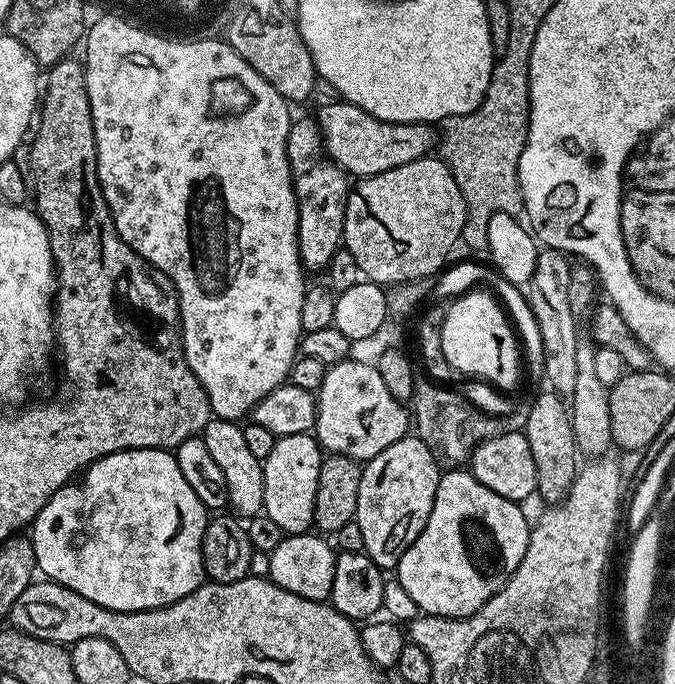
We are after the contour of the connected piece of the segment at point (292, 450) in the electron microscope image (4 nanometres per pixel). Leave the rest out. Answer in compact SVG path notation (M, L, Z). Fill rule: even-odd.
M303 432L277 439L276 445L264 461L263 515L274 518L285 534L309 531L313 527L314 494L318 490L318 474L322 449L315 435Z

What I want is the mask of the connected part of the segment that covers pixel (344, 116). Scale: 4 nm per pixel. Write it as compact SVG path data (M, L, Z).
M337 100L316 113L323 145L340 168L356 178L382 174L429 155L437 147L438 132L432 124L395 124L374 118L357 104Z

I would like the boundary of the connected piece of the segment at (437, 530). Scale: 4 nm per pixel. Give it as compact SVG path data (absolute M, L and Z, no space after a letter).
M448 470L441 475L430 518L394 569L400 584L406 586L406 594L414 598L421 613L457 618L473 616L510 579L518 562L522 562L522 554L526 554L530 531L530 520L520 508L523 507L517 501L502 498L502 494L494 494L494 490L482 486L471 471Z

